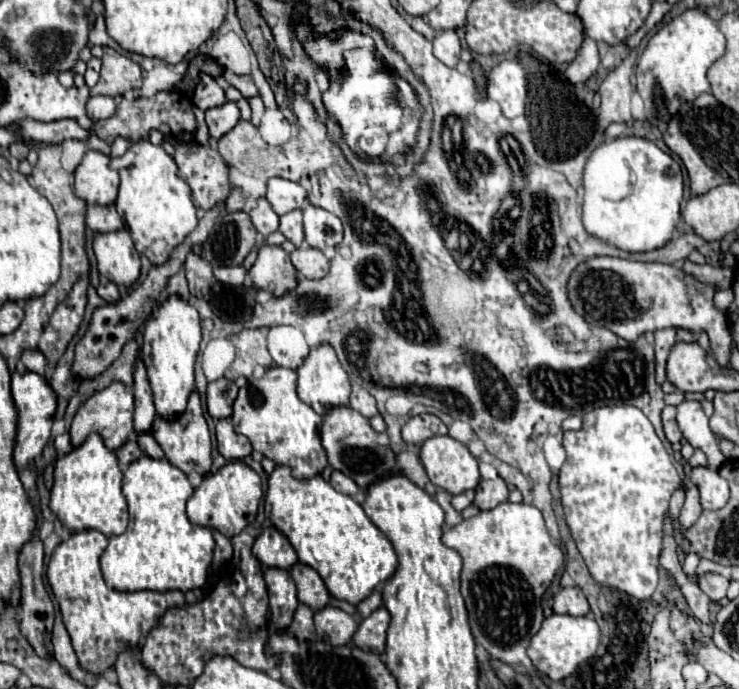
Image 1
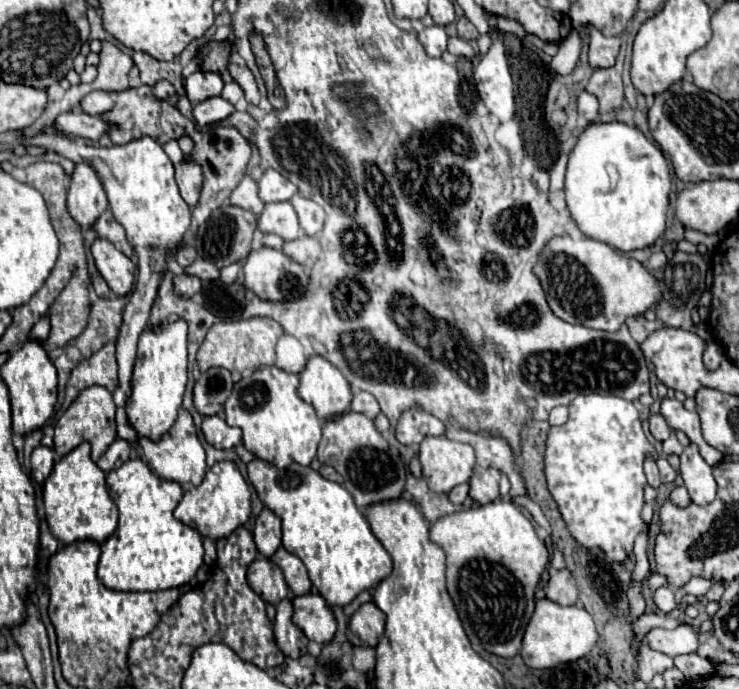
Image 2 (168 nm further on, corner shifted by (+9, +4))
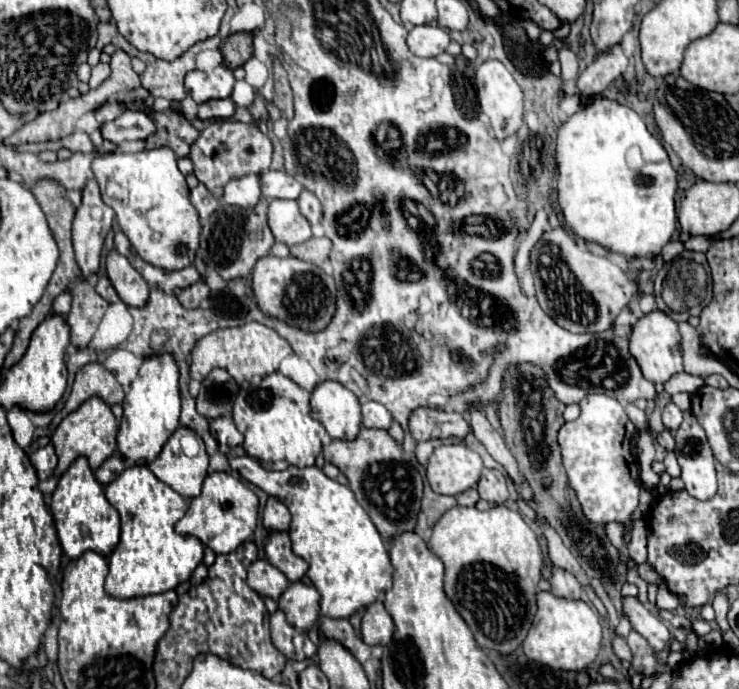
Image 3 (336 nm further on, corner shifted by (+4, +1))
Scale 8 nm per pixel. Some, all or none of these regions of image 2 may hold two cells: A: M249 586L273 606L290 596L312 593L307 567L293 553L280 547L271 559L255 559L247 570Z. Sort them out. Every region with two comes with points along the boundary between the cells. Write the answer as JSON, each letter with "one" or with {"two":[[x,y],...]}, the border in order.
{"A":{"two":[[269,559],[281,570],[291,595]]}}

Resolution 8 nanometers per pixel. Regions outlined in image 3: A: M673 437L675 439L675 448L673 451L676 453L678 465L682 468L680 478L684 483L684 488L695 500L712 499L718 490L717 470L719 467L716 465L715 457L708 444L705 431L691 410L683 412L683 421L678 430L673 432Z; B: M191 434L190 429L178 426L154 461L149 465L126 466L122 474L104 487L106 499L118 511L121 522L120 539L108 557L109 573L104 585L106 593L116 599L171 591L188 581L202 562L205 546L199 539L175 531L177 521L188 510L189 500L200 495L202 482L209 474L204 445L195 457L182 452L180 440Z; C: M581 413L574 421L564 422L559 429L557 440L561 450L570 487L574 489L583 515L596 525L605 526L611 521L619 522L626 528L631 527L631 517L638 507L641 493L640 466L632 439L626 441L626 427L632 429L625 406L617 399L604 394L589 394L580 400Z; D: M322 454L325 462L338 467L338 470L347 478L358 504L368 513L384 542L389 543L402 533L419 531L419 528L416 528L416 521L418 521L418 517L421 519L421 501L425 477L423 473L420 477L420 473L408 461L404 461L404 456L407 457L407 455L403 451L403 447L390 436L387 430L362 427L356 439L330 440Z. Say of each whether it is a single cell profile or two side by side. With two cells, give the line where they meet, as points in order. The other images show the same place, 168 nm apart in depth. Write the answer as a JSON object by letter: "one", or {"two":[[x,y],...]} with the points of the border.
{"A":"one","B":{"two":[[146,466],[162,481],[188,500]]},"C":"one","D":"one"}

